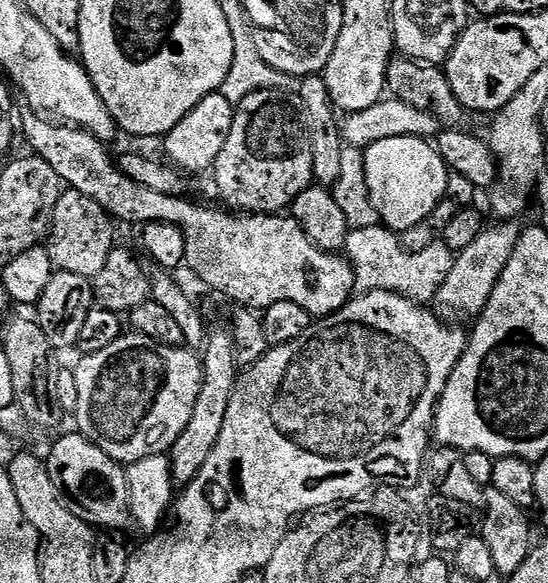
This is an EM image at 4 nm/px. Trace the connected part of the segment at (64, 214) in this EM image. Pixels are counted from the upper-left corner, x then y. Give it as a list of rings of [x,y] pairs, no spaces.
[[[66,190],[63,191],[60,202],[56,202],[50,233],[45,238],[44,247],[48,250],[57,271],[92,278],[100,274],[104,262],[108,262],[108,254],[112,254],[116,247],[114,227],[115,221],[104,210],[104,206],[100,206],[100,202],[92,202],[88,194]]]

